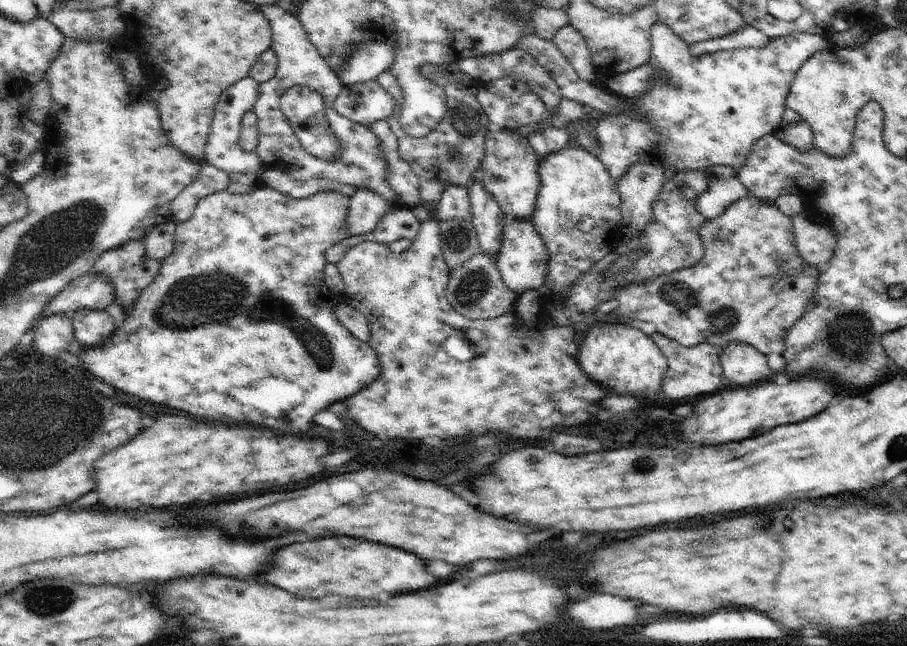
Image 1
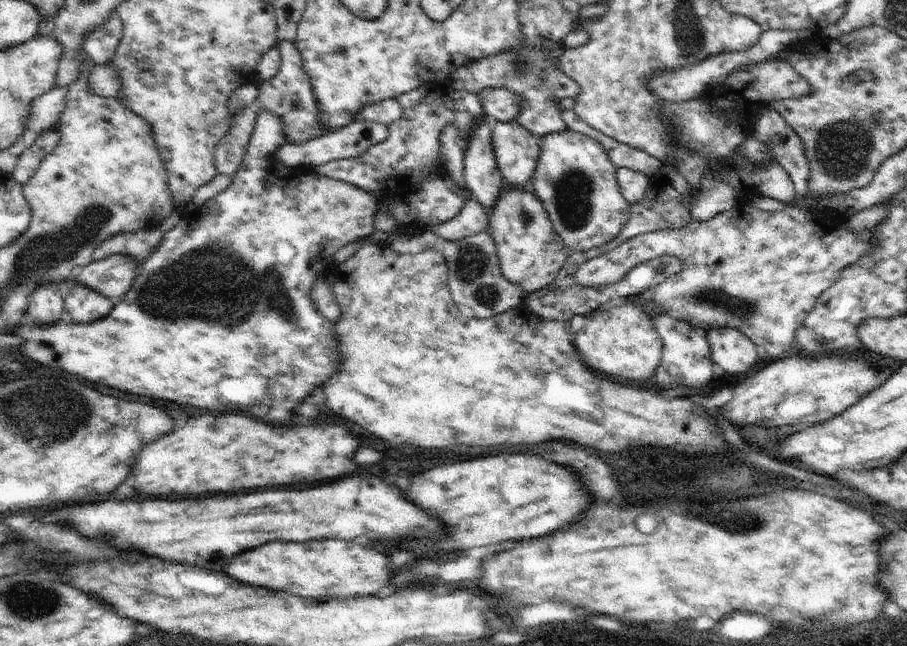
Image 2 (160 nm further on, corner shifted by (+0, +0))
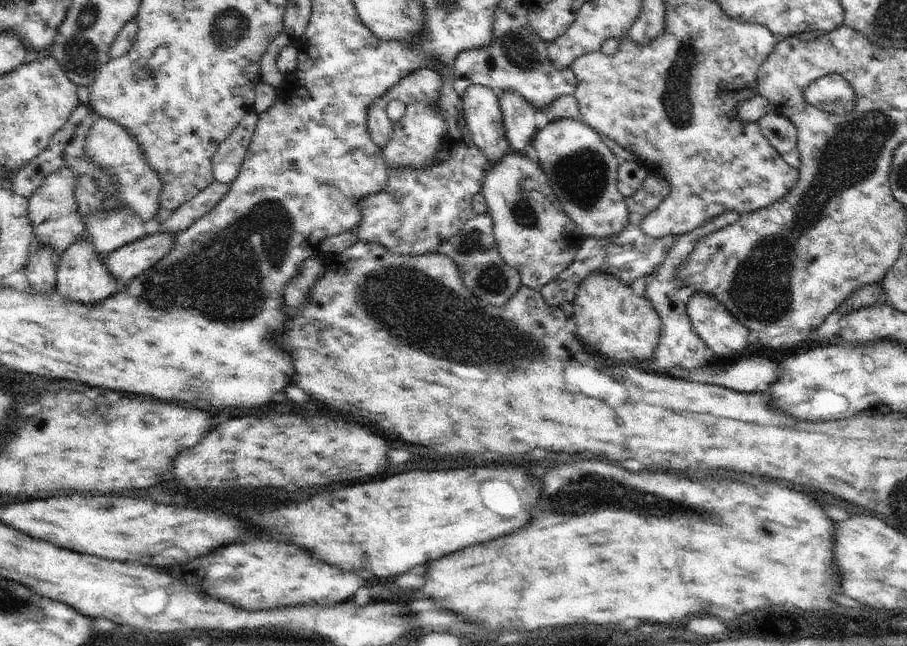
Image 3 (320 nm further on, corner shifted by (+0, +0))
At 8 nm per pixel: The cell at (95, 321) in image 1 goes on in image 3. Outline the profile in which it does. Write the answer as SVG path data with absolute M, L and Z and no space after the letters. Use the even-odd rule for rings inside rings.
M93 237L78 239L76 243L69 246L60 254L57 266L57 281L55 288L58 294L65 299L84 302L84 304L94 304L107 299L117 292L115 276L105 265L105 256L102 256L93 245Z

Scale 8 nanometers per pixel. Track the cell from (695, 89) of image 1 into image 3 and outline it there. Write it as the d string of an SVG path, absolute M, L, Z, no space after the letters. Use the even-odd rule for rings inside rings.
M826 75L813 82L805 91L810 104L824 112L849 113L855 107L855 90L840 75Z

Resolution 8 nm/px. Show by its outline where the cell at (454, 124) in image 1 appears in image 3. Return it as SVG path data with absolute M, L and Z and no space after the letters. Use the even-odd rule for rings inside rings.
M417 102L407 105L405 115L394 123L390 142L382 149L390 170L392 167L427 167L435 161L440 141L446 133L445 120L441 117L436 103L428 105L426 102Z

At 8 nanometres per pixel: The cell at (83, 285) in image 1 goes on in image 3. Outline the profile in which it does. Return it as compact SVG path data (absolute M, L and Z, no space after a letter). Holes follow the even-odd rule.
M172 231L147 234L144 238L105 255L105 265L118 282L121 280L126 285L133 278L150 270L160 259L166 258L174 250L177 234Z

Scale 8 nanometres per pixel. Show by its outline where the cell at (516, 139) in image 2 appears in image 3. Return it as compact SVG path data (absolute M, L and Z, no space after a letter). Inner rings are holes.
M518 91L502 92L498 97L510 151L524 153L524 148L537 131L536 110Z

